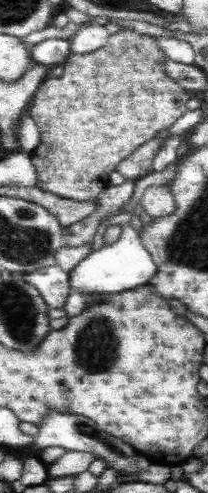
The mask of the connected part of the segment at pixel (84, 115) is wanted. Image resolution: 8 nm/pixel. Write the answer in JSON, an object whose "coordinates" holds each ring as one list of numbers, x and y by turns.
{"coordinates":[[120,31,94,54,66,56,64,74,43,81,27,108,41,132,40,145,30,153,40,172,41,189,76,203,94,204,108,185,108,175,115,165,158,132,170,128,187,111,191,97,162,73,156,64,162,56,149,36]]}

